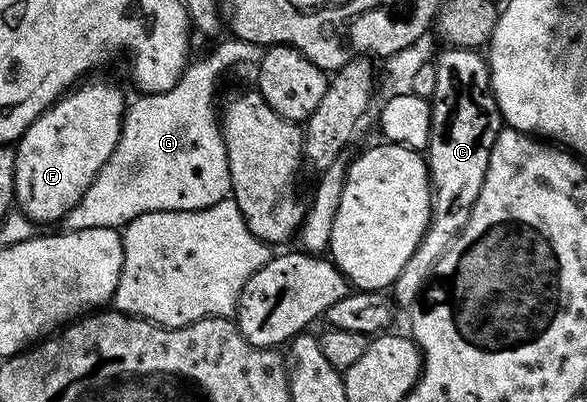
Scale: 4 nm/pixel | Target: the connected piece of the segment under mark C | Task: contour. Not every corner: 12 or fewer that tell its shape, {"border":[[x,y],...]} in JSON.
{"border":[[487,59],[434,60],[432,216],[391,299],[415,305],[466,226],[502,130]]}

